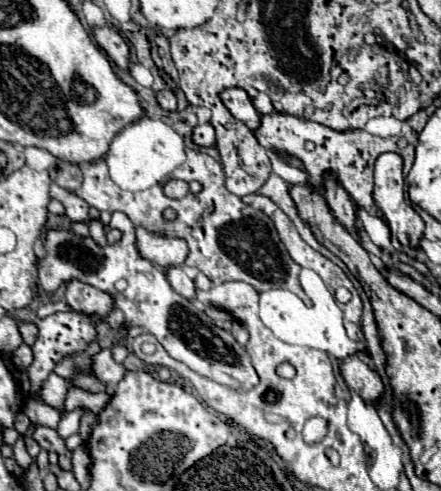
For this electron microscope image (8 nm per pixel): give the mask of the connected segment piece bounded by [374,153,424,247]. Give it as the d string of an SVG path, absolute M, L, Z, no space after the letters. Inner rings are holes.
M382 153L376 159L374 165L374 199L378 205L378 211L382 213L382 217L386 219L390 231L394 237L398 237L398 241L402 245L410 245L410 247L418 247L418 241L422 237L424 231L424 221L420 219L420 215L406 203L404 199L404 175L402 175L402 157L398 153Z

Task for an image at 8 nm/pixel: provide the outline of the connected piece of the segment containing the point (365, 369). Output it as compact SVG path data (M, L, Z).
M356 355L348 357L348 361L340 361L340 373L348 389L356 391L364 401L376 401L382 397L382 391L384 391L382 379Z

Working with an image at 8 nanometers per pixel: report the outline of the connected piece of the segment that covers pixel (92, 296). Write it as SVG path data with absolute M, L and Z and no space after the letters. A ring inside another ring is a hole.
M80 281L68 283L66 301L72 309L76 309L80 313L100 315L100 317L106 317L114 309L114 301L112 301L112 297L108 297L108 293L92 287L92 285L80 283Z

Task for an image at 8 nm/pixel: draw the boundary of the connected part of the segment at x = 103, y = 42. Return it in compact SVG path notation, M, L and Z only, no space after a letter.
M92 27L94 39L98 41L98 45L114 59L114 63L120 69L128 69L128 45L122 39L122 35L114 29L114 27Z

